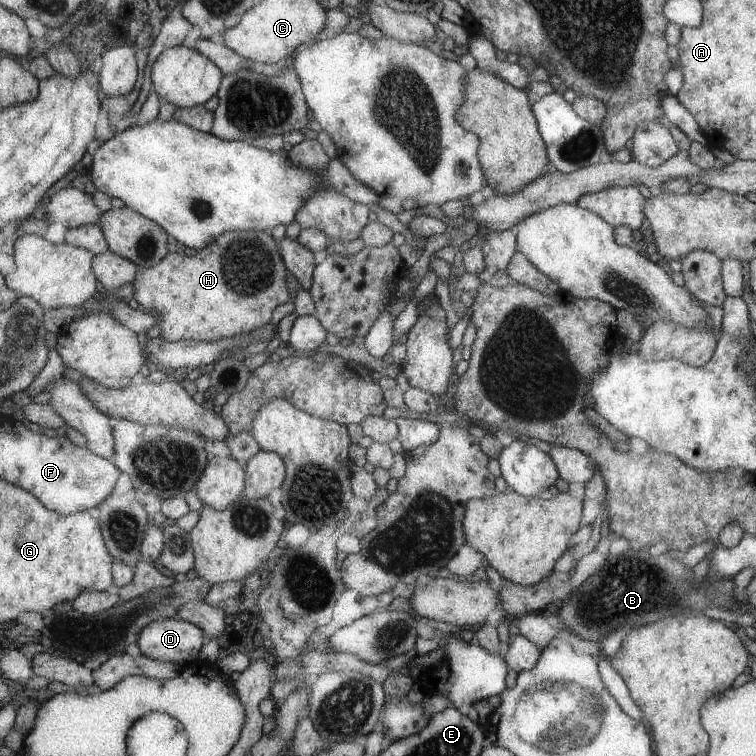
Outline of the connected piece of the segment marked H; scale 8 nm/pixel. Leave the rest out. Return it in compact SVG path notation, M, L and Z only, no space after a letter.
M229 231L189 255L169 252L155 266L137 267L136 280L131 282L134 290L132 298L143 308L161 314L163 328L159 336L168 341L189 339L211 342L220 337L248 333L269 323L273 308L289 302L291 298L285 286L287 270L281 262L281 255L277 242L269 236L269 232Z

